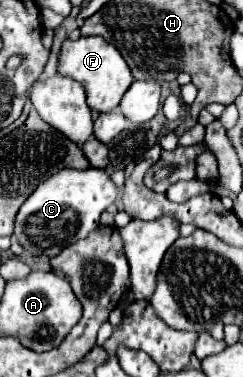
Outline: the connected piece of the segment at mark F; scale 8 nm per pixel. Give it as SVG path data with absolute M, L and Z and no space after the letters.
M102 36L64 40L60 58L58 58L58 74L80 82L86 90L88 106L96 112L114 110L120 104L120 98L124 96L124 92L134 82L130 68L126 64L126 60L122 58L122 54L112 44L108 44Z

